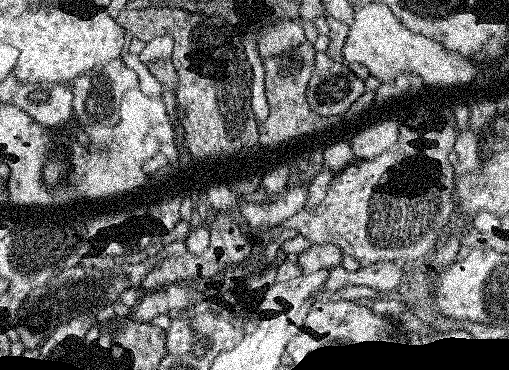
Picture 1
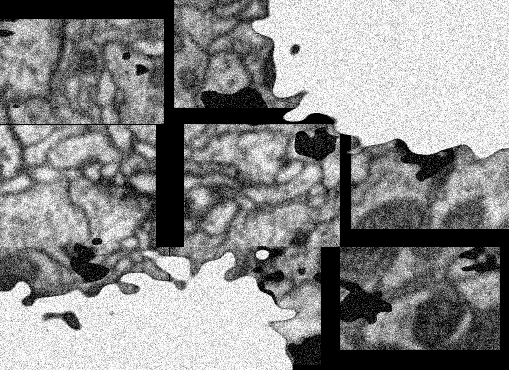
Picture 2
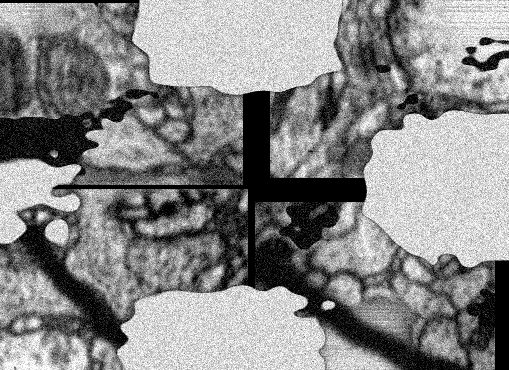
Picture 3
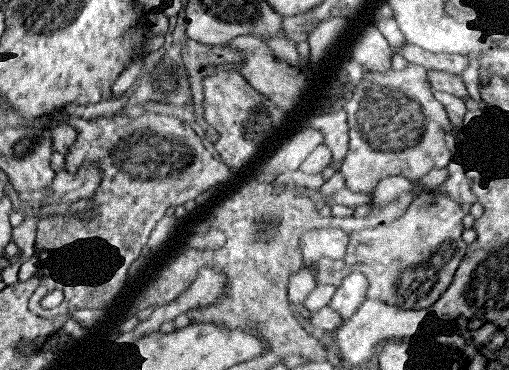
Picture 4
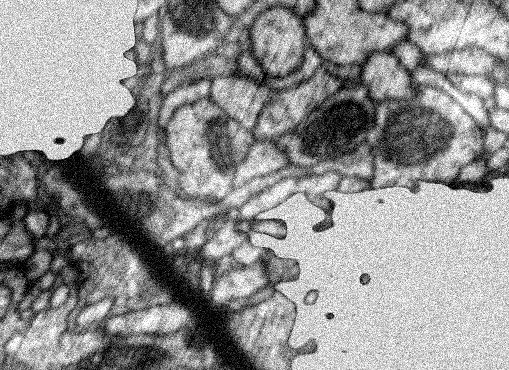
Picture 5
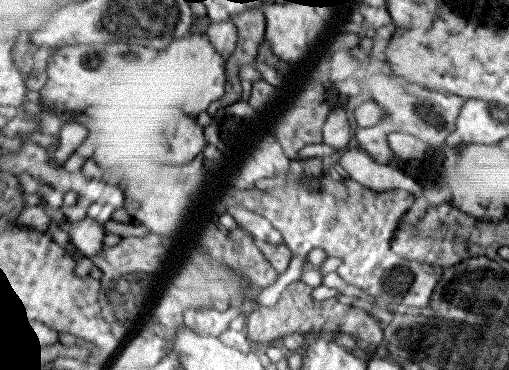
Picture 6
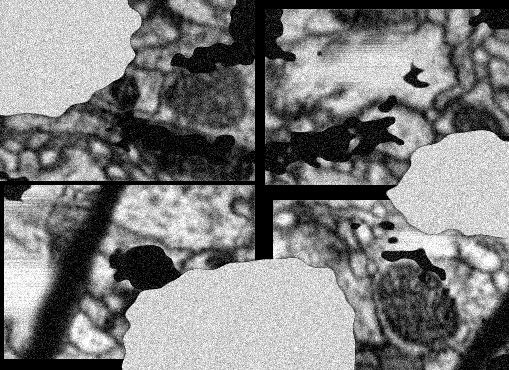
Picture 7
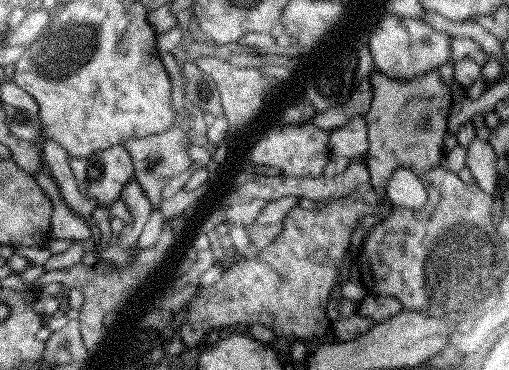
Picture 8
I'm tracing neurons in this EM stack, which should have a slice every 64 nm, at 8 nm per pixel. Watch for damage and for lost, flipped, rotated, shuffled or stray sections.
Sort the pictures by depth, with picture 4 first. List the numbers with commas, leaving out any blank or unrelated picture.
4, 5, 3, 2, 8, 6, 7, 1

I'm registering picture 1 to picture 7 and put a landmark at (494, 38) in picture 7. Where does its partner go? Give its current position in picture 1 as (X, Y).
(295, 10)

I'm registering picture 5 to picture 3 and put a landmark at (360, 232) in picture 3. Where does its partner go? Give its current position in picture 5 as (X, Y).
(360, 19)

